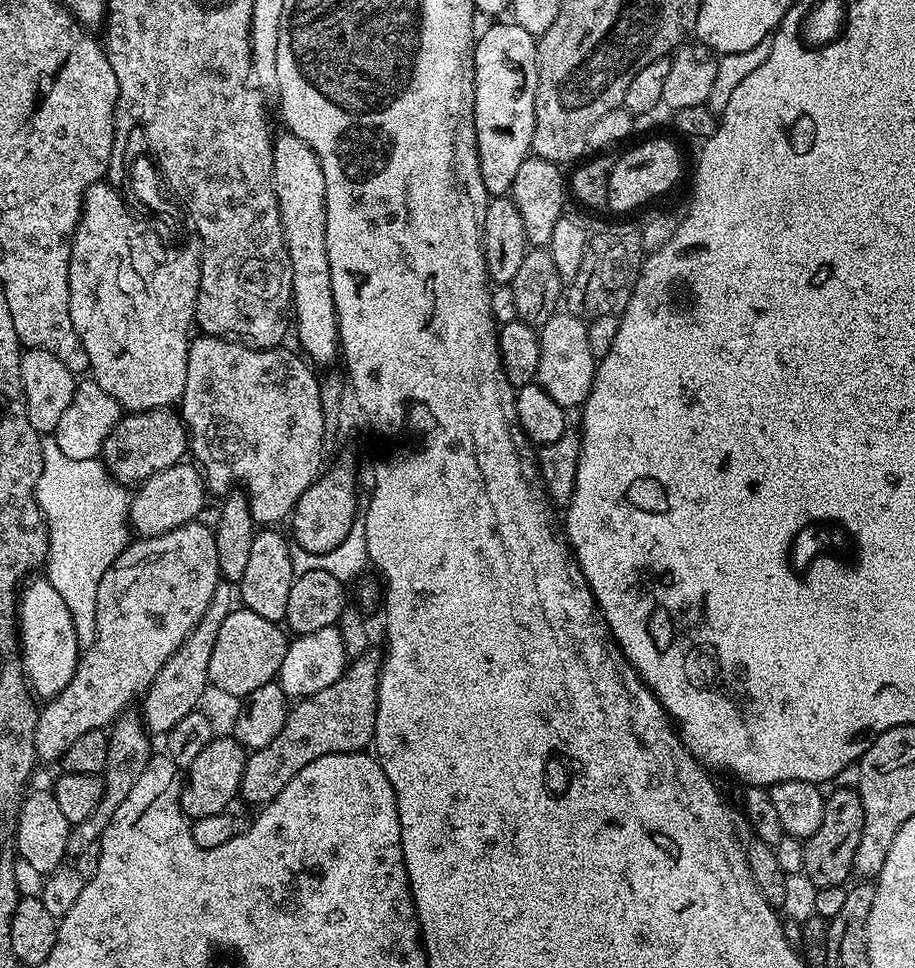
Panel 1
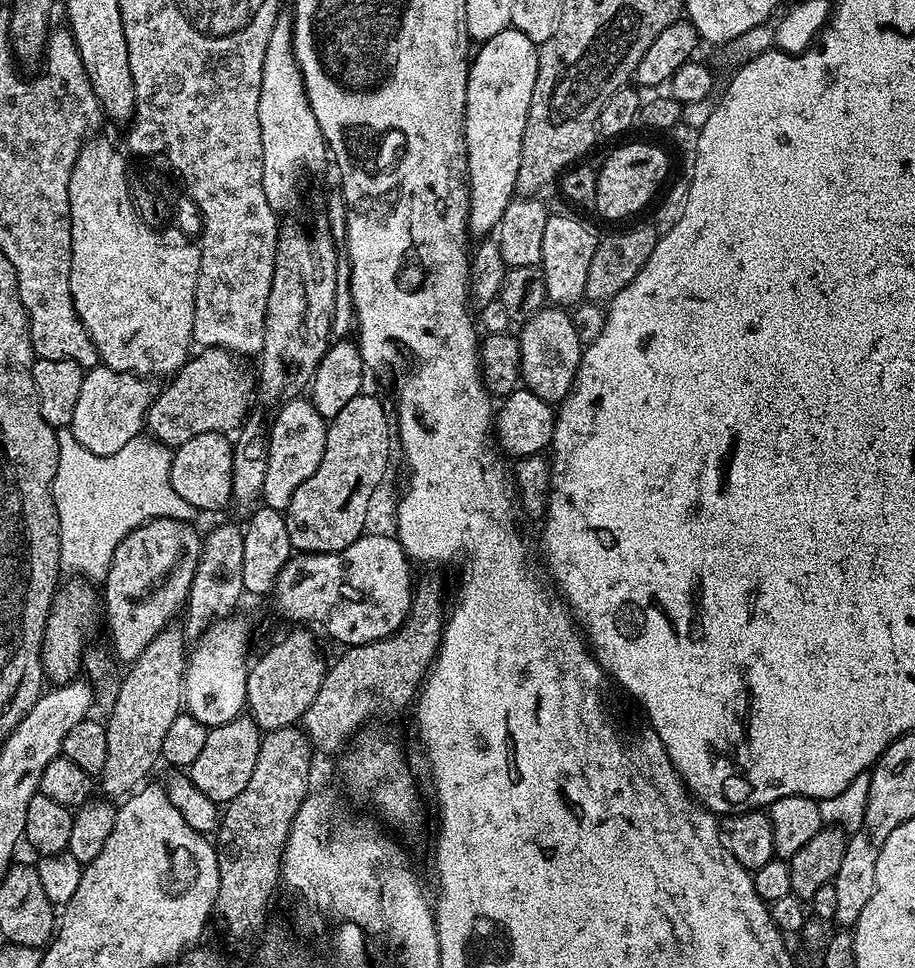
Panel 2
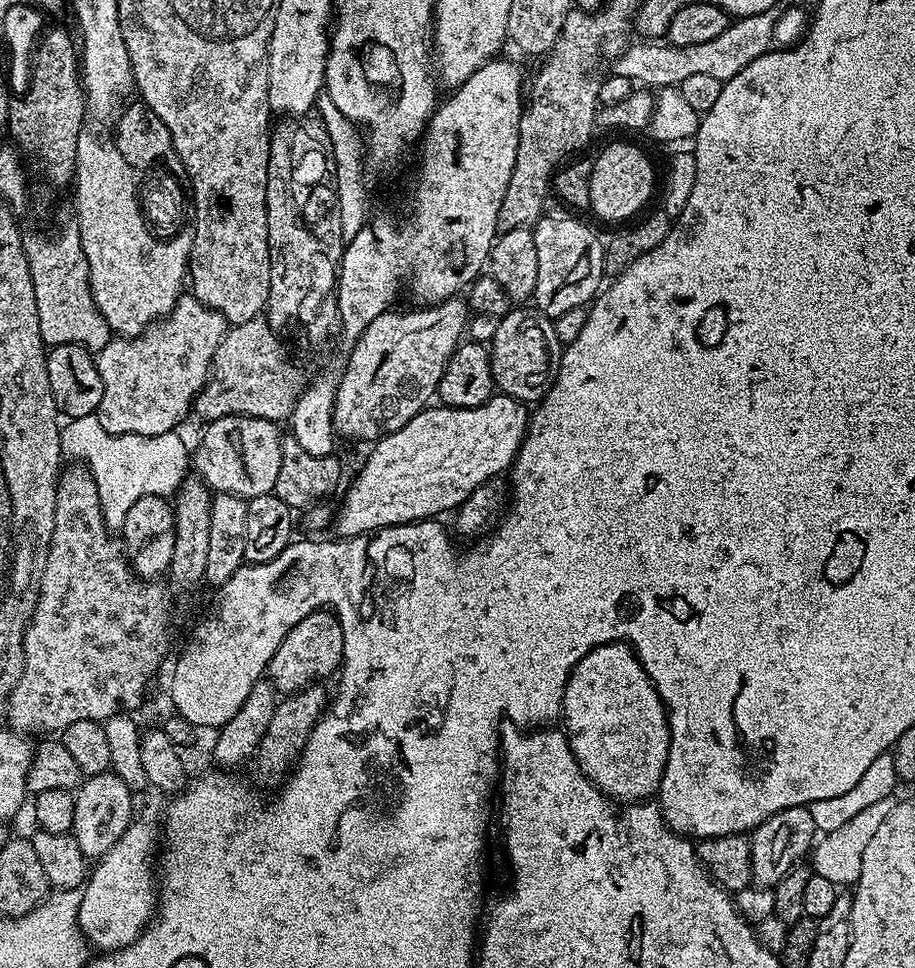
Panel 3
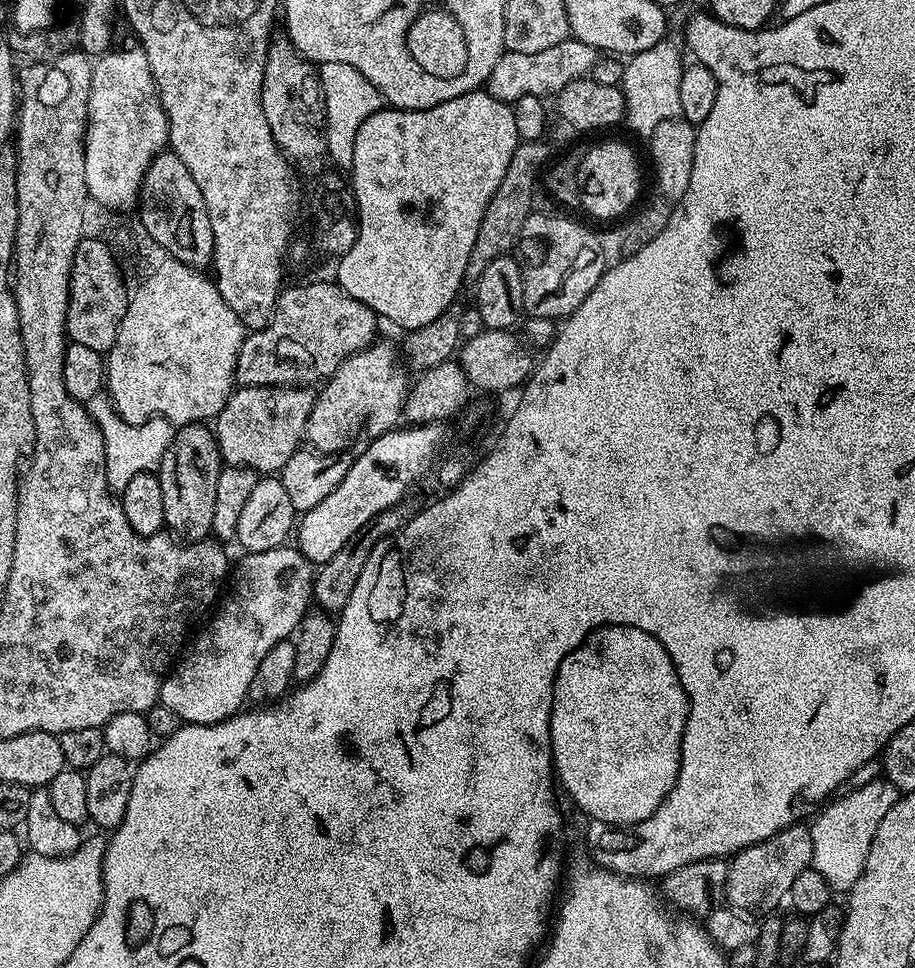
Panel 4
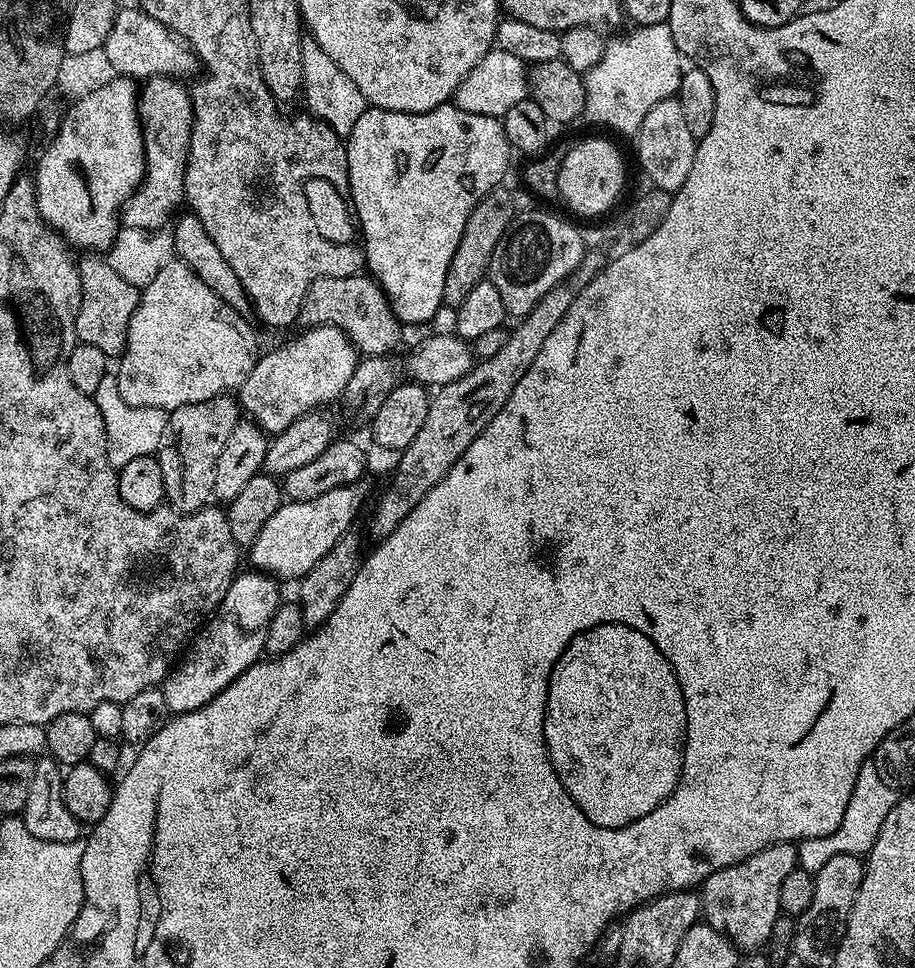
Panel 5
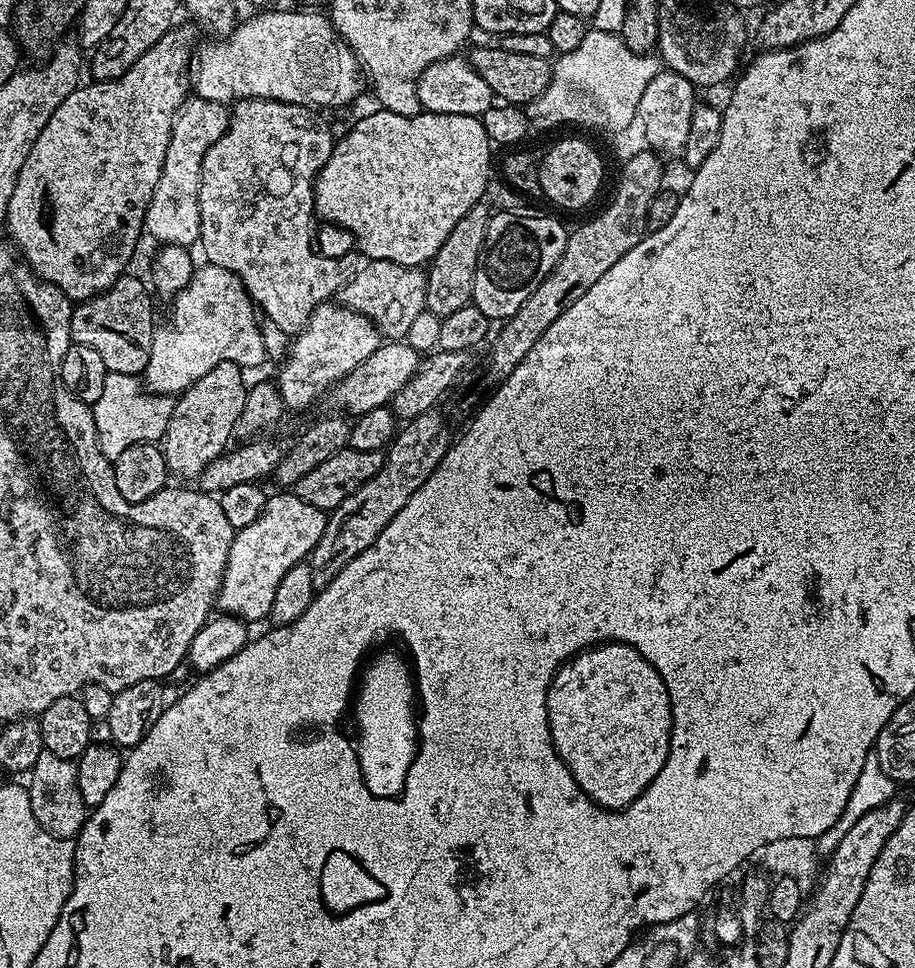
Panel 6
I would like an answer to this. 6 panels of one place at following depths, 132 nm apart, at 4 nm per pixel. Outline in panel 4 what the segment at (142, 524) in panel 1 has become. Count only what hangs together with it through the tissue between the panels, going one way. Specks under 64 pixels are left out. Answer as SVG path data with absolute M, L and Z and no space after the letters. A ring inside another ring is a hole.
M308 386L237 387L226 406L222 406L222 410L214 417L221 461L234 468L252 468L258 474L279 473L305 439L304 427L308 424L315 401L316 392Z

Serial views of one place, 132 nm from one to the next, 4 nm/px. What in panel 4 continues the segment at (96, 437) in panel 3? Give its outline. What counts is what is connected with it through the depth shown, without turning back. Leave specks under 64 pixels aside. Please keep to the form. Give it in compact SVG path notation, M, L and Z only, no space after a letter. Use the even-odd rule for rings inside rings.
M101 394L86 402L92 421L102 430L102 442L106 446L106 478L113 490L122 490L130 483L134 474L156 472L160 459L166 454L174 435L174 426L163 416L154 416L141 424L128 424L114 410L107 395Z

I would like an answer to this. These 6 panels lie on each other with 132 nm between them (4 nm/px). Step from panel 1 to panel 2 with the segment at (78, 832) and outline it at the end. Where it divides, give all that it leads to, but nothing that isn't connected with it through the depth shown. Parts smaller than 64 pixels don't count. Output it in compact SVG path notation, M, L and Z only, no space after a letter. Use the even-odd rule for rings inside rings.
M169 626L163 628L156 635L154 642L138 654L138 658L127 665L128 673L116 692L116 701L112 704L112 713L104 724L106 730L106 766L102 766L98 777L98 788L105 792L105 797L120 796L127 797L137 791L149 779L155 764L161 763L160 751L162 741L166 739L166 733L174 718L182 714L182 701L184 698L184 672L188 668L188 648L183 627Z

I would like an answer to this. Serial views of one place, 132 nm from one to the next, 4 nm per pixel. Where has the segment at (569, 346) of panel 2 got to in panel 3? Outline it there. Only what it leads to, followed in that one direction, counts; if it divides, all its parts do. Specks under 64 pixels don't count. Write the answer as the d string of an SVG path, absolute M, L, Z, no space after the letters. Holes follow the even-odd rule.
M532 306L513 307L500 317L498 334L490 345L492 382L503 395L521 402L539 402L550 390L560 369L562 345L555 333L554 320Z

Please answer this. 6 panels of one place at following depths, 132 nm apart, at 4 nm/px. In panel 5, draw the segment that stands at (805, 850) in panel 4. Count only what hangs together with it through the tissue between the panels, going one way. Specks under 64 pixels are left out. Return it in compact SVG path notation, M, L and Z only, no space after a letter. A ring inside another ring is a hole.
M795 843L775 844L766 850L758 850L758 854L734 866L726 866L710 874L710 878L706 878L699 889L703 923L708 924L714 930L723 932L741 950L763 949L774 930L774 922L782 915L778 898L778 894L782 891L782 882L797 866L797 845Z

